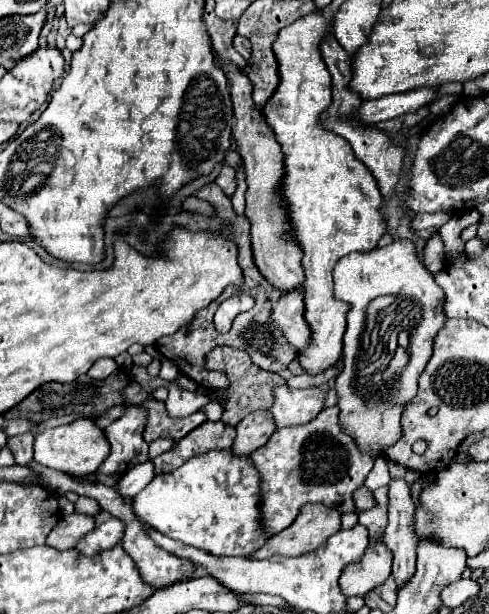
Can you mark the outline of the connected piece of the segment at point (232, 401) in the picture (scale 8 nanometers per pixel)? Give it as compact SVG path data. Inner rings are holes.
M229 346L215 348L207 356L207 368L209 370L223 370L223 372L227 372L227 376L231 380L231 388L219 390L219 394L225 396L223 422L227 426L237 426L239 420L243 420L247 414L251 414L255 410L267 410L271 406L271 402L273 402L273 388L285 384L285 380L279 374L261 370L257 364L253 364L251 356L247 356L247 352L243 352L239 348L229 348Z

